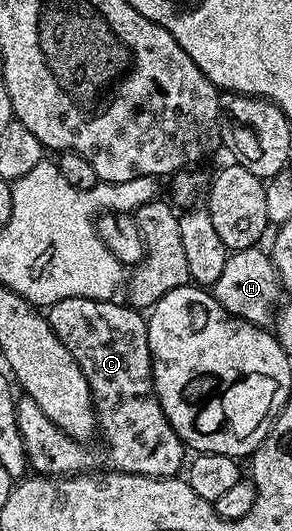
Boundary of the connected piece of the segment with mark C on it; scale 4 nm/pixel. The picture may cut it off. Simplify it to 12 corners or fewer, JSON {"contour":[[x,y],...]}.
{"contour":[[48,309],[117,472],[173,478],[185,446],[154,391],[141,310]]}

